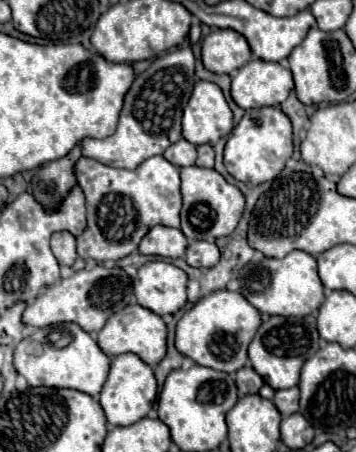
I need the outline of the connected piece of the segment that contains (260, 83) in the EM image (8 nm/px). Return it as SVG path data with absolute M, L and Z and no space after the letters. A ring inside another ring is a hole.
M252 59L244 67L240 67L238 73L232 77L230 93L238 107L254 109L264 105L280 105L290 95L292 89L294 89L294 83L292 83L290 69L284 69L280 63L266 63L262 59Z

